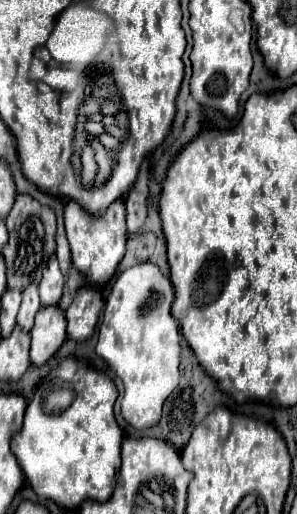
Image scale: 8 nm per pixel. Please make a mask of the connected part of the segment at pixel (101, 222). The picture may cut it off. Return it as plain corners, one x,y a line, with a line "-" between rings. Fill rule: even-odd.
118,199
114,205
108,207
108,211
102,217
90,217
76,201
70,201
64,209
64,223
66,223
66,235
72,249
72,265
76,271
80,271
88,285
104,285
110,281
110,277
116,273
118,263
124,257
124,245
126,245
126,209
124,201

